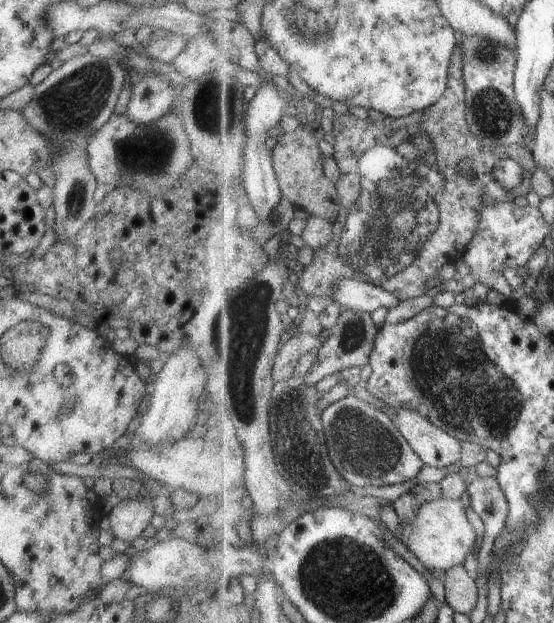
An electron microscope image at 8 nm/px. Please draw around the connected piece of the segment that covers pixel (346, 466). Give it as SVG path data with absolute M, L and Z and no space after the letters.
M355 394L330 405L321 414L335 466L350 485L385 486L412 480L422 472L424 460L401 434L393 418L380 407Z

